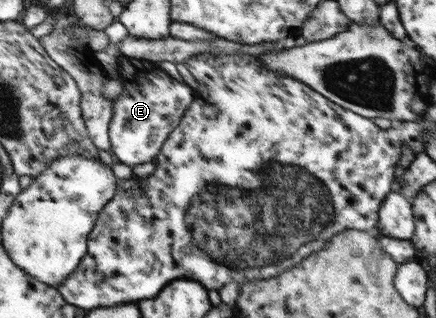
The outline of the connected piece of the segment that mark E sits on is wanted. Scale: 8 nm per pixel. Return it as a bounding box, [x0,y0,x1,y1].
[111,55,195,167]

